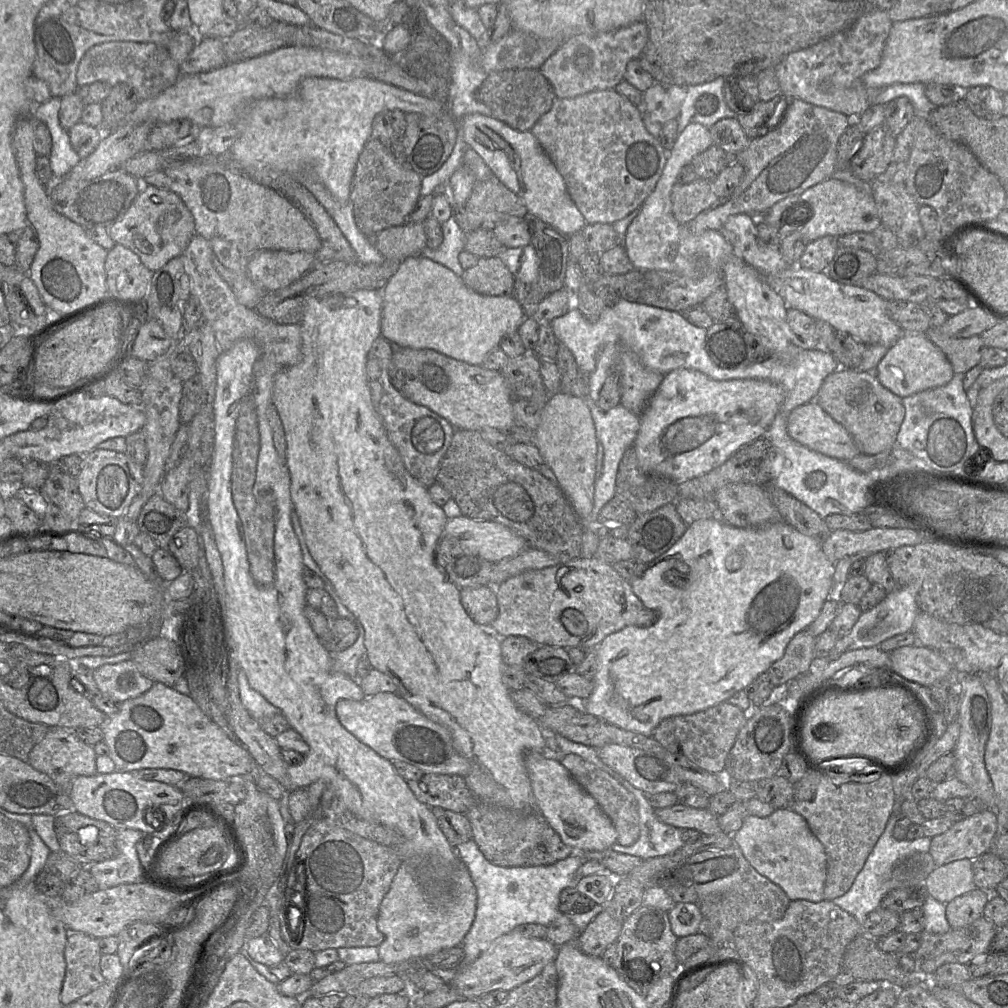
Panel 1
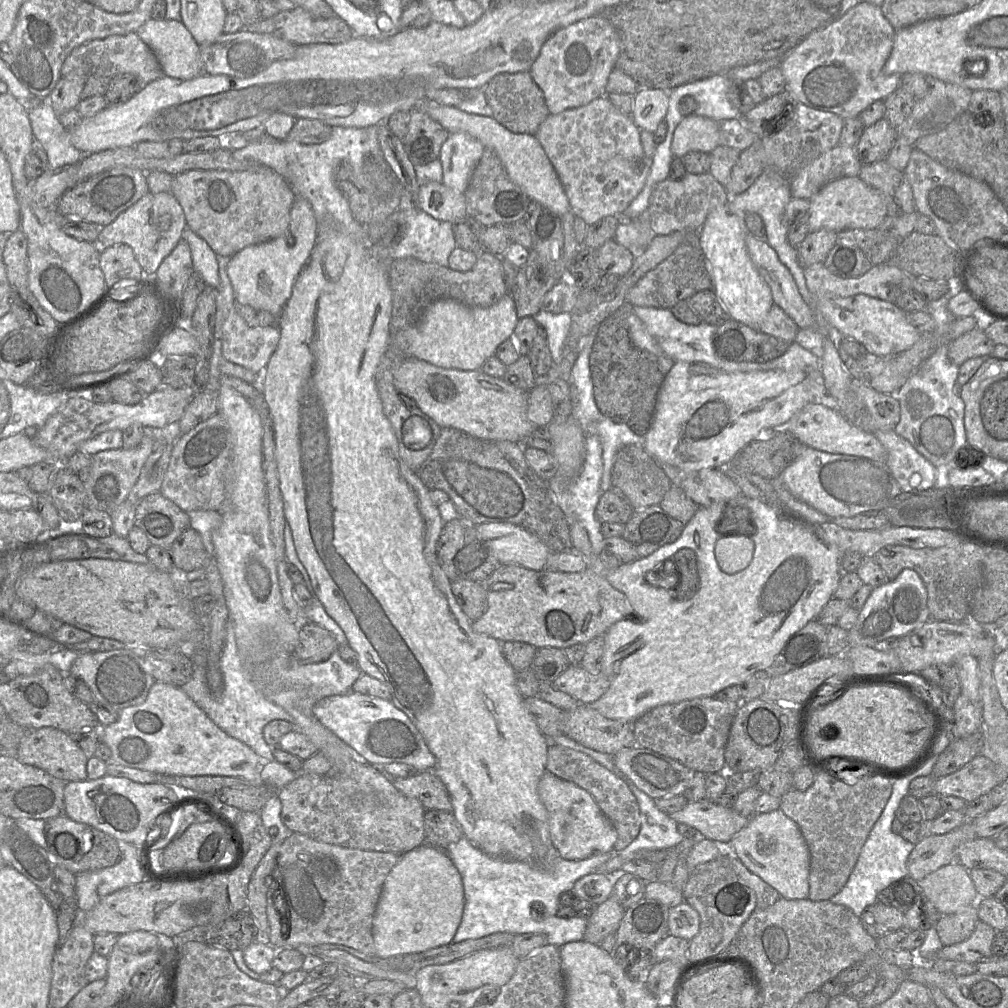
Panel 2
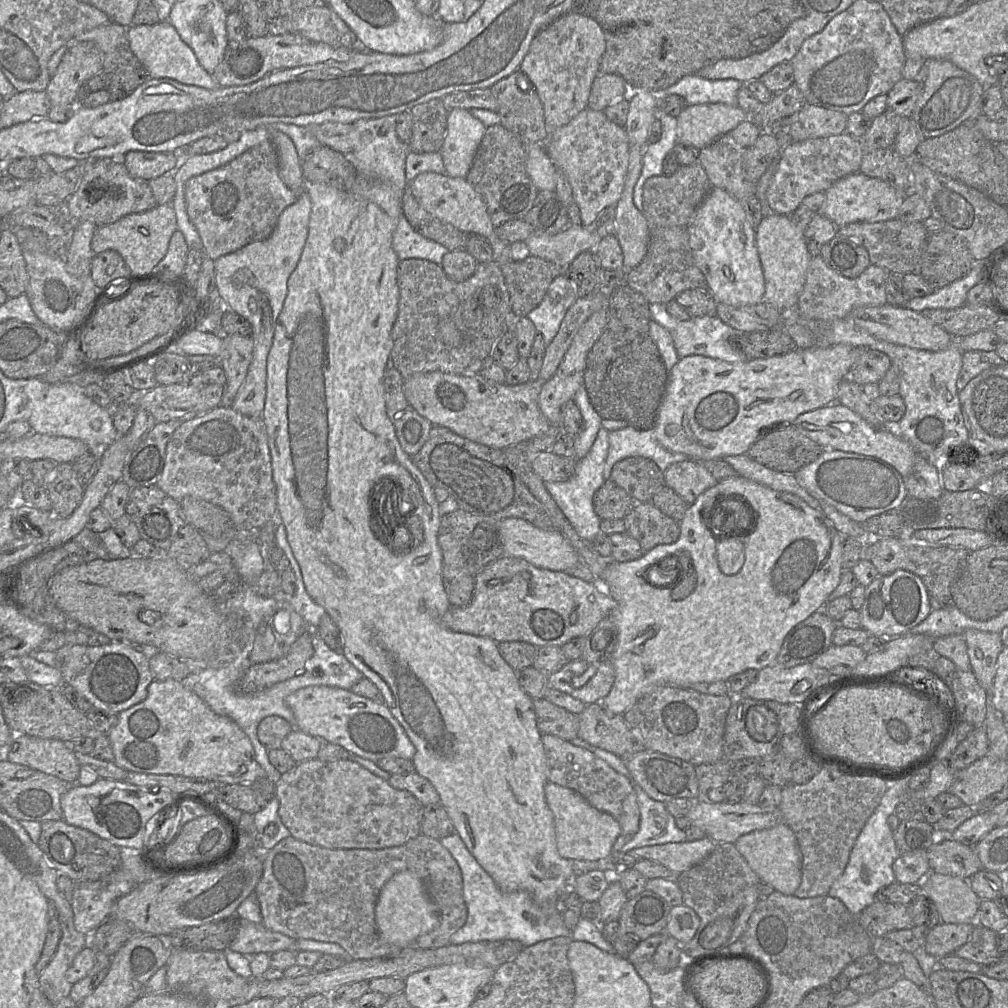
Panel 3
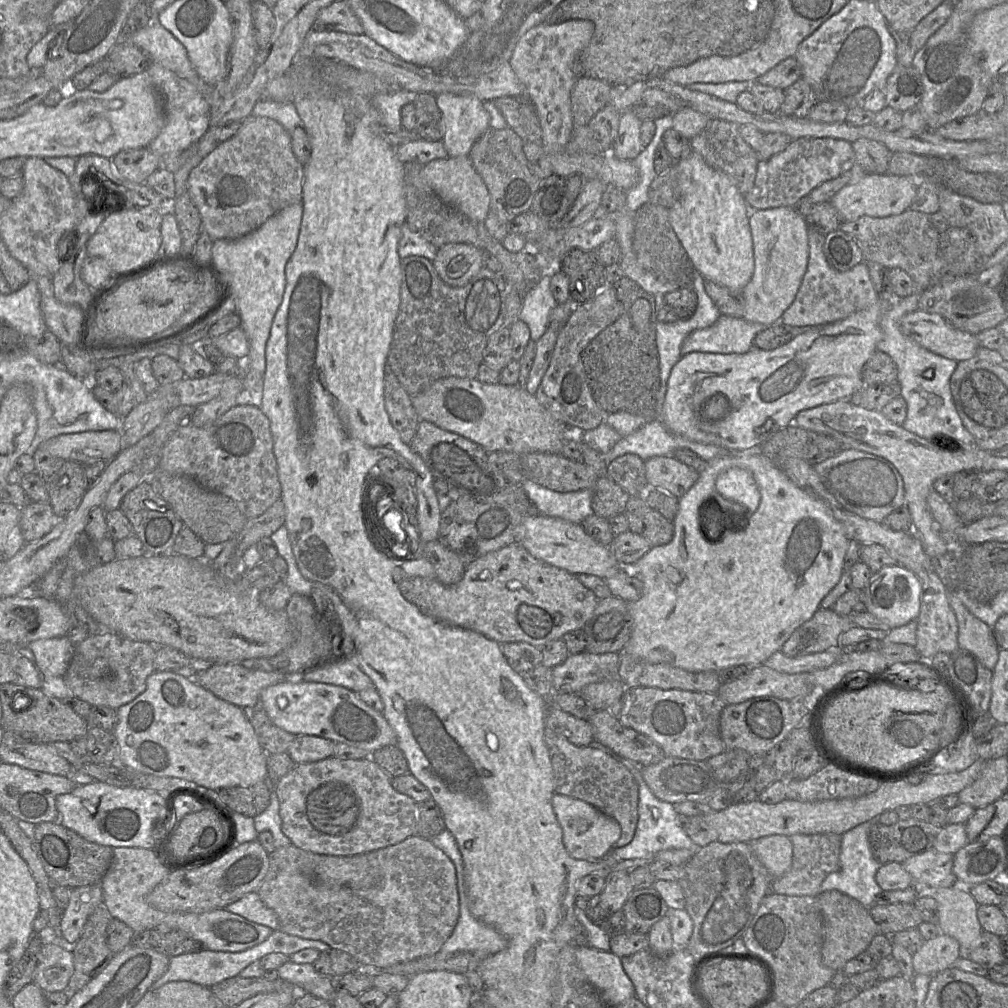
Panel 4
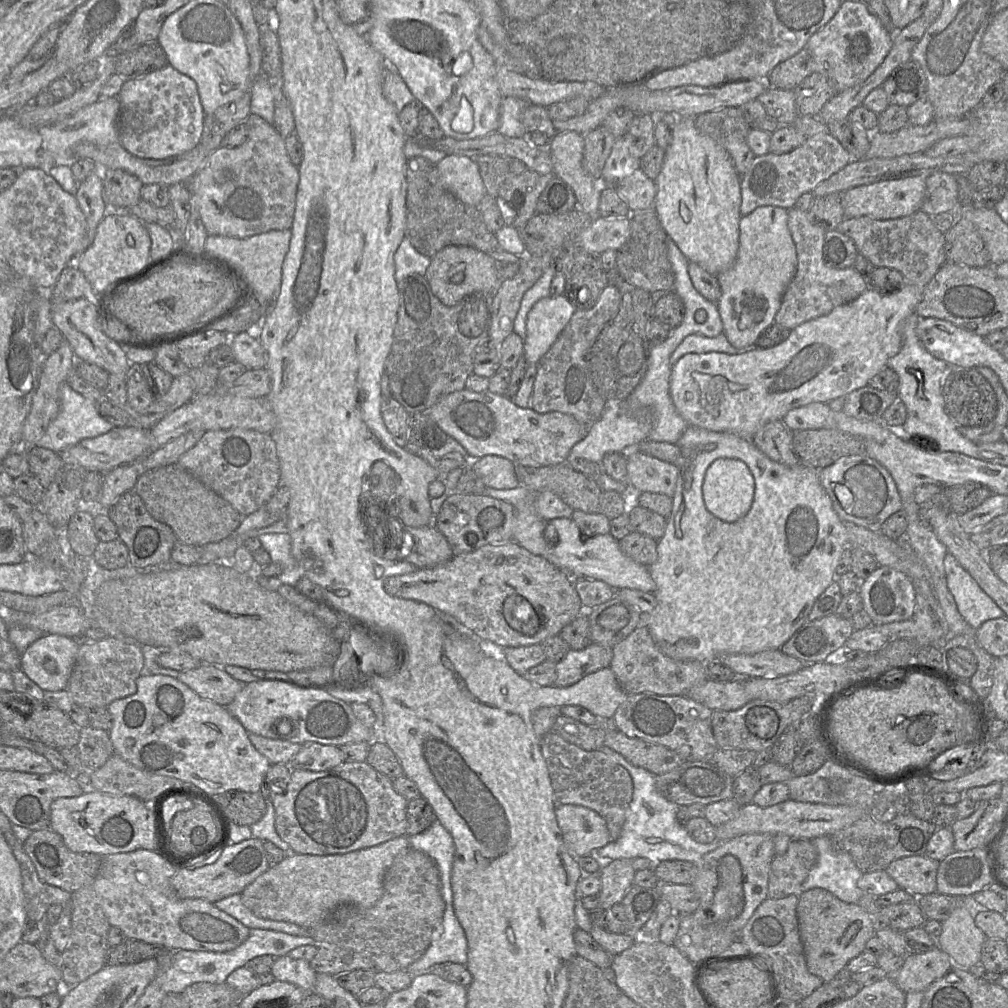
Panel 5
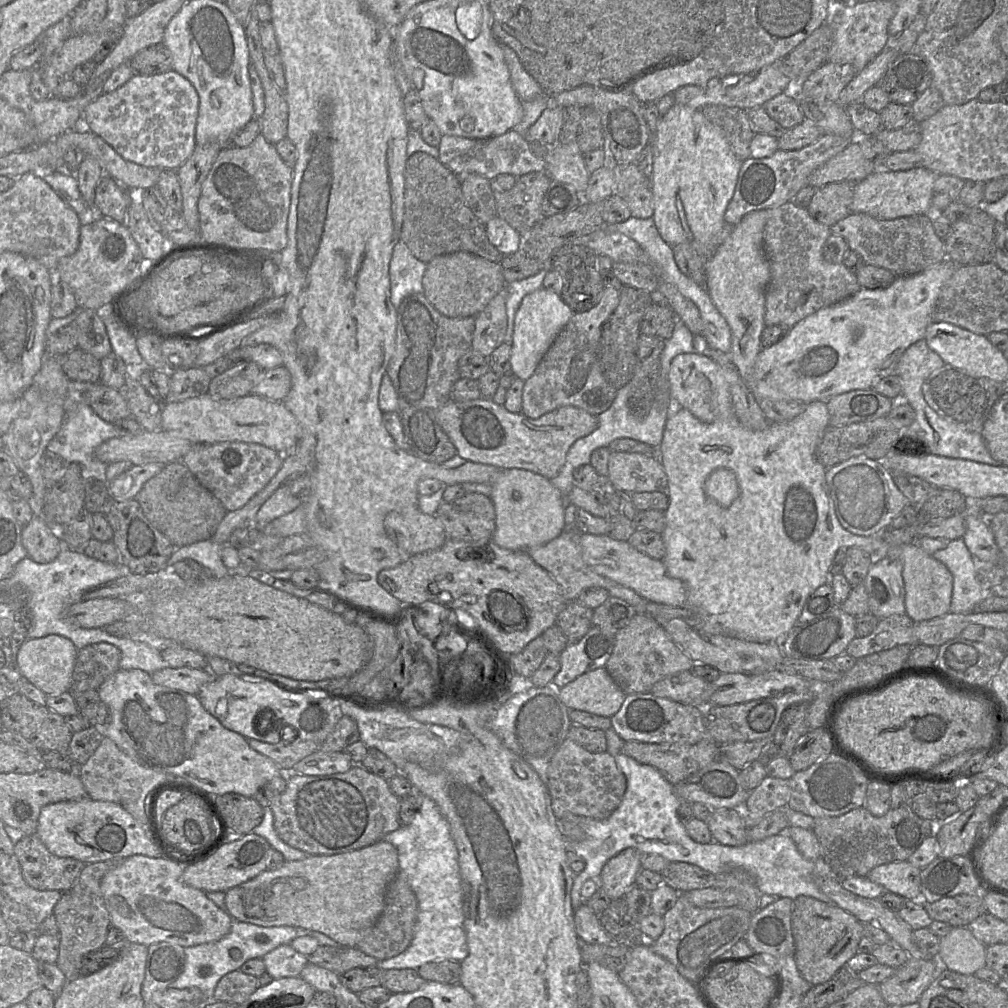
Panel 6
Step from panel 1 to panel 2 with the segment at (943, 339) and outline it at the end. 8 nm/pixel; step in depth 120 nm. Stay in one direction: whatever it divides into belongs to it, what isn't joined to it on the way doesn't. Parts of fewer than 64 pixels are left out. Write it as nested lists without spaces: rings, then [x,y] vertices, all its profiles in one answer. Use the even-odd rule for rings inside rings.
[[[982,325],[953,340],[948,347],[948,356],[954,364],[961,366],[968,359],[990,355],[995,345],[984,333]]]

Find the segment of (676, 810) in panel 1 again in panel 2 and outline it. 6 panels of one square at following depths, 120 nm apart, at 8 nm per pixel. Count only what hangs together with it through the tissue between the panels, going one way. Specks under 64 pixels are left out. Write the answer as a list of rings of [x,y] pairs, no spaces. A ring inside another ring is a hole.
[[[709,800],[688,802],[680,811],[669,816],[677,823],[692,826],[706,839],[723,848],[748,824],[750,819],[741,816],[733,808]]]

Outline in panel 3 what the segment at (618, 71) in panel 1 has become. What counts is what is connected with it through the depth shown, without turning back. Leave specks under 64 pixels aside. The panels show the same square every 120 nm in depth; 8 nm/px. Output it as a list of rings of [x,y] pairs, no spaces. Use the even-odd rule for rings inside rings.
[[[567,13],[555,19],[533,38],[518,70],[528,77],[542,102],[548,136],[587,107],[592,83],[600,74],[605,49],[605,37],[599,24],[577,13]]]

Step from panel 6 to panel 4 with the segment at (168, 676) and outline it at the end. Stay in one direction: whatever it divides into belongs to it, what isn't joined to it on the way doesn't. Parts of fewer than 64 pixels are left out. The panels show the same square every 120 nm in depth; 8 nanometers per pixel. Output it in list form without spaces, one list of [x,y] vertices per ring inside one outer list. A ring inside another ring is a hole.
[[[212,664],[206,670],[198,671],[193,679],[216,697],[242,708],[249,719],[249,710],[259,707],[261,691],[268,686],[284,681],[287,677],[279,672],[248,669],[241,664]]]

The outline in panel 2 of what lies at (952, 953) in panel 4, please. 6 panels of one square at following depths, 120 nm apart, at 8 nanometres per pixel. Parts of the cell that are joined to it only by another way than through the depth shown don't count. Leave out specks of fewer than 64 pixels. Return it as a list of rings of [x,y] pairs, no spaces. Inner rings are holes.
[[[971,905],[954,914],[940,915],[935,929],[943,946],[948,946],[967,939],[978,922],[977,907]]]

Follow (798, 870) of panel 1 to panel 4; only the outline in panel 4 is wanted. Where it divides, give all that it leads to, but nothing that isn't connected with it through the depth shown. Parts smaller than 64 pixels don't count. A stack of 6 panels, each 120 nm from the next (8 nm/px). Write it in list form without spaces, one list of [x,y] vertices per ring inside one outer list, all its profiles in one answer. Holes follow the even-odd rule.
[[[771,835],[749,842],[749,845],[768,870],[772,880],[786,874],[792,865],[793,845],[788,836]]]

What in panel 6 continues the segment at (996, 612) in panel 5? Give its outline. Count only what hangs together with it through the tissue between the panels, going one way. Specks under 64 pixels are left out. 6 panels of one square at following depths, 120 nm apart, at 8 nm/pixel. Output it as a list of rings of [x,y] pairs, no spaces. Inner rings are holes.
[[[962,538],[950,540],[947,547],[934,552],[932,557],[943,563],[952,575],[952,613],[971,613],[977,603],[990,595],[991,587],[981,585],[978,580],[974,559]]]

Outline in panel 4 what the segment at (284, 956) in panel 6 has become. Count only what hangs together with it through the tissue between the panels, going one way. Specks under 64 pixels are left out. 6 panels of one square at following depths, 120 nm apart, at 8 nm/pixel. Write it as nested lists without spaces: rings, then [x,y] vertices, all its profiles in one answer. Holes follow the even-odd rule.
[[[291,960],[277,969],[280,979],[292,983],[301,993],[308,993],[329,1003],[335,998],[334,979],[315,971],[312,964],[297,964]]]

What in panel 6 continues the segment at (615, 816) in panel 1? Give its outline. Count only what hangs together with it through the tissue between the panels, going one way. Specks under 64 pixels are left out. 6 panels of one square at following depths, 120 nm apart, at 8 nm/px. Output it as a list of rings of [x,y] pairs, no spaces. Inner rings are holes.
[[[568,737],[553,755],[548,767],[547,788],[558,826],[559,819],[569,815],[607,819],[620,805],[626,785],[624,774],[607,751],[591,753]]]

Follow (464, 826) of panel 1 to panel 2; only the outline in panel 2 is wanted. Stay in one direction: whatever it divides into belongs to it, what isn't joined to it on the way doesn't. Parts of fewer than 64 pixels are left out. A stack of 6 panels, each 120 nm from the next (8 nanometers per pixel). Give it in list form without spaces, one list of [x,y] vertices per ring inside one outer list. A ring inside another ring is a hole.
[[[425,809],[425,843],[445,850],[451,843],[464,837],[463,831],[451,812]]]

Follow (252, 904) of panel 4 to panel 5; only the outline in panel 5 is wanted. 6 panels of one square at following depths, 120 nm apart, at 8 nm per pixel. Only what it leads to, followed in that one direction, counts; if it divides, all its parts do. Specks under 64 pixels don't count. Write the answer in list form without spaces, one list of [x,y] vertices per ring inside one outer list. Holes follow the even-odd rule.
[[[240,894],[230,895],[213,903],[218,909],[234,917],[249,929],[272,930],[294,936],[311,937],[310,931],[296,924],[257,917],[241,900]]]

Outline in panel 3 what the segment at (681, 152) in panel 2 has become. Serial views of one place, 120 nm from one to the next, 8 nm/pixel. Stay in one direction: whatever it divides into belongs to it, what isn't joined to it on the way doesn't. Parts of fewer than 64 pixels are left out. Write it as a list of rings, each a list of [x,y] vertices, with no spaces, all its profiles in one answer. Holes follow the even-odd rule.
[[[722,103],[687,105],[677,116],[677,141],[702,149],[749,119],[750,115],[739,106]]]

